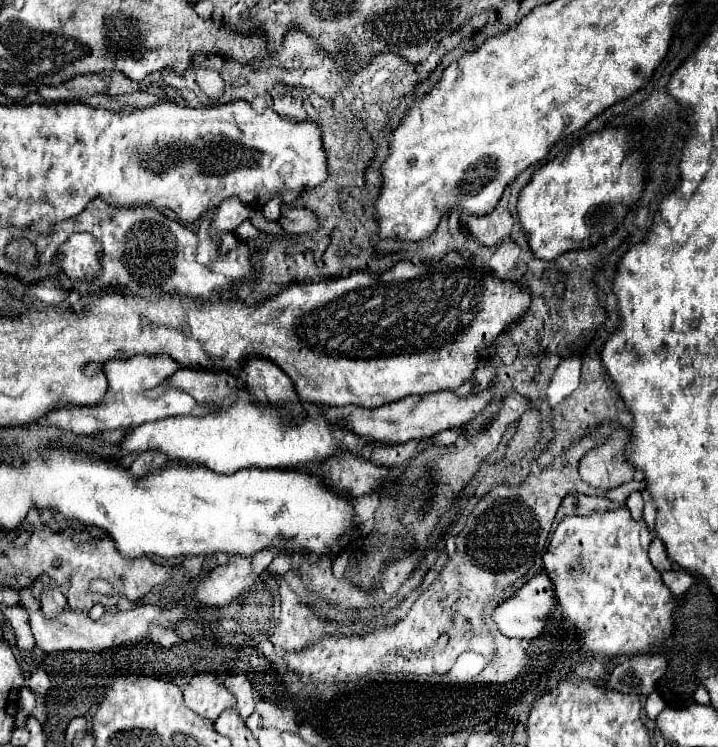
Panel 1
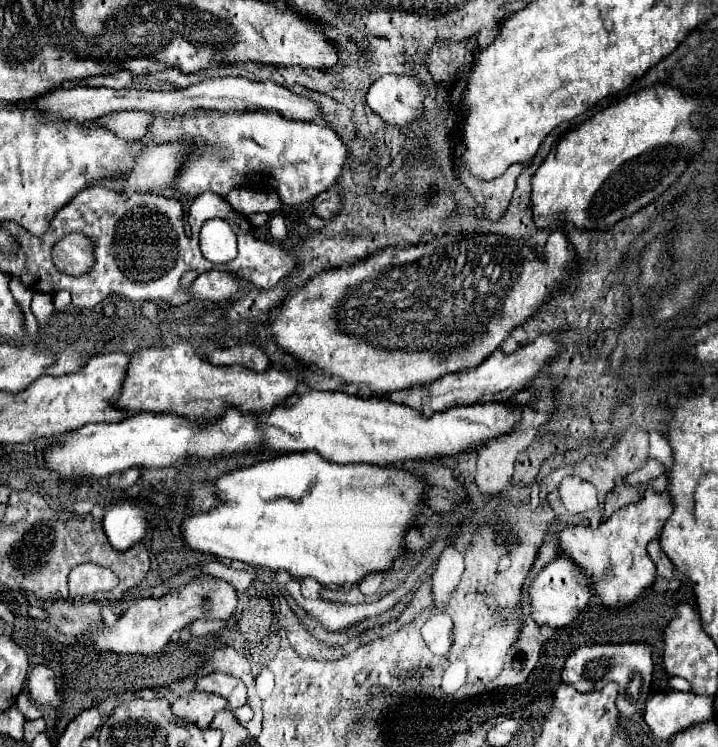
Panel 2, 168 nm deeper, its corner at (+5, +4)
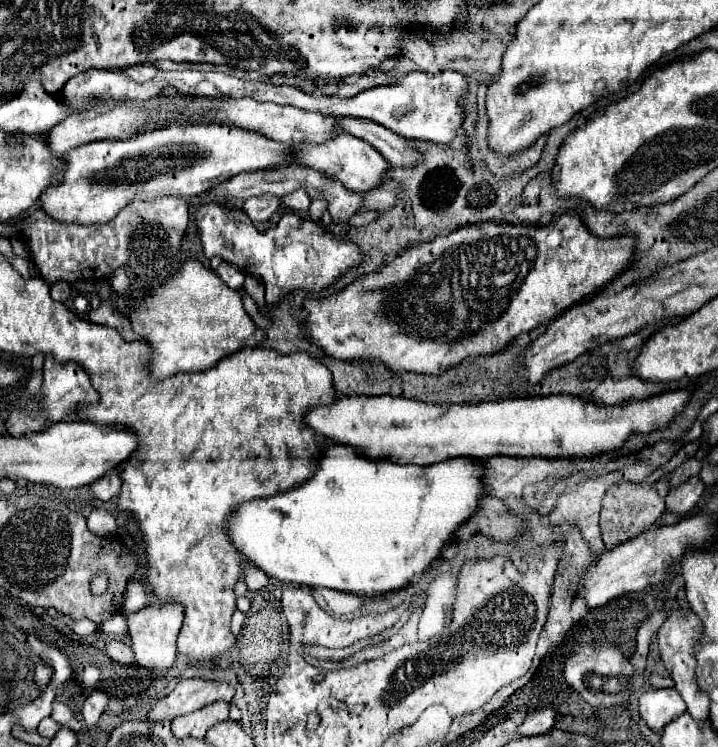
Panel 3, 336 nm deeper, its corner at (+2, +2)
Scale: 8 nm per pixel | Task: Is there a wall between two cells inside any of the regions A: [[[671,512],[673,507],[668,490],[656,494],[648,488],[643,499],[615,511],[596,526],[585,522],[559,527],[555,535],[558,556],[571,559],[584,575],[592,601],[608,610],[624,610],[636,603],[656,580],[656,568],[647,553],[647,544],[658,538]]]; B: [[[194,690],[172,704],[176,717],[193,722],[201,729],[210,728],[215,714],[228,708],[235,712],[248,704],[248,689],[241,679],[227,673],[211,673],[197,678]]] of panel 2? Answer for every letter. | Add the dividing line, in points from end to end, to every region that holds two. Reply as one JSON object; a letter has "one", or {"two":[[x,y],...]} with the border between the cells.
{"A":"one","B":{"two":[[193,690],[214,692],[227,702],[228,707]]}}

